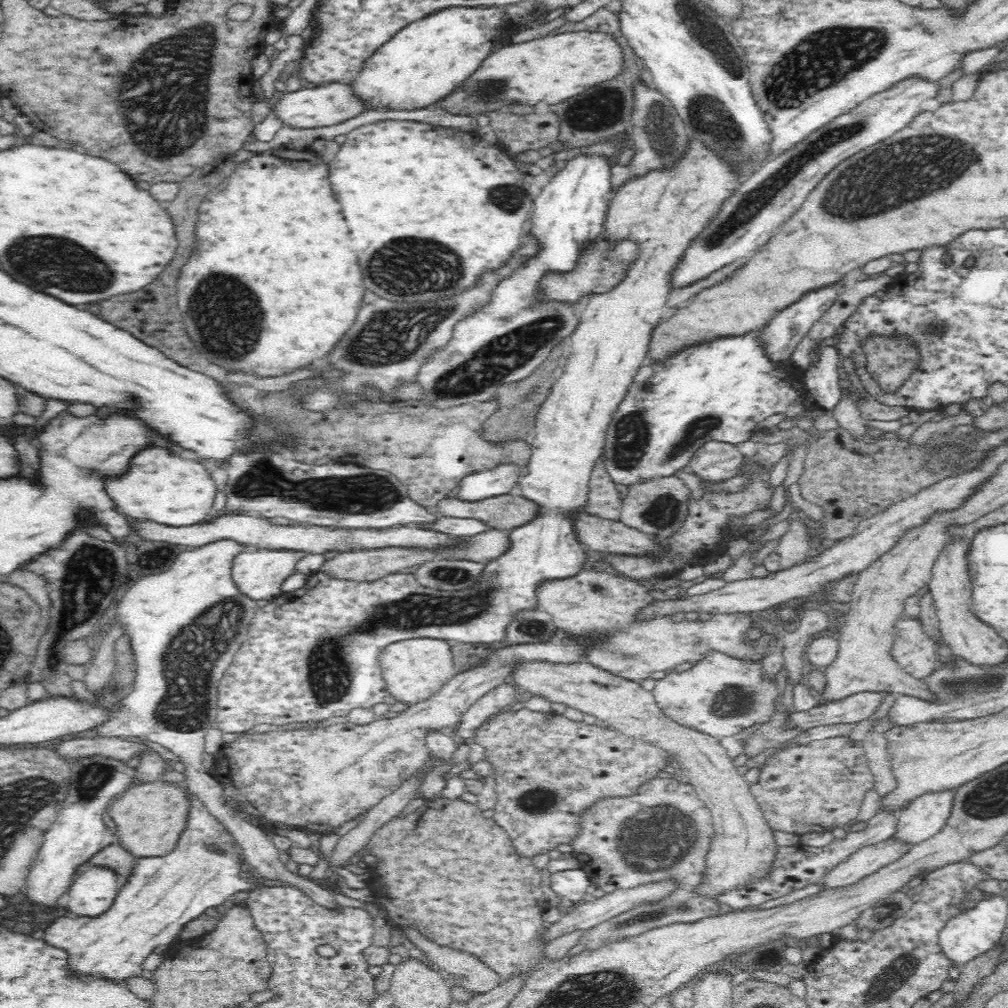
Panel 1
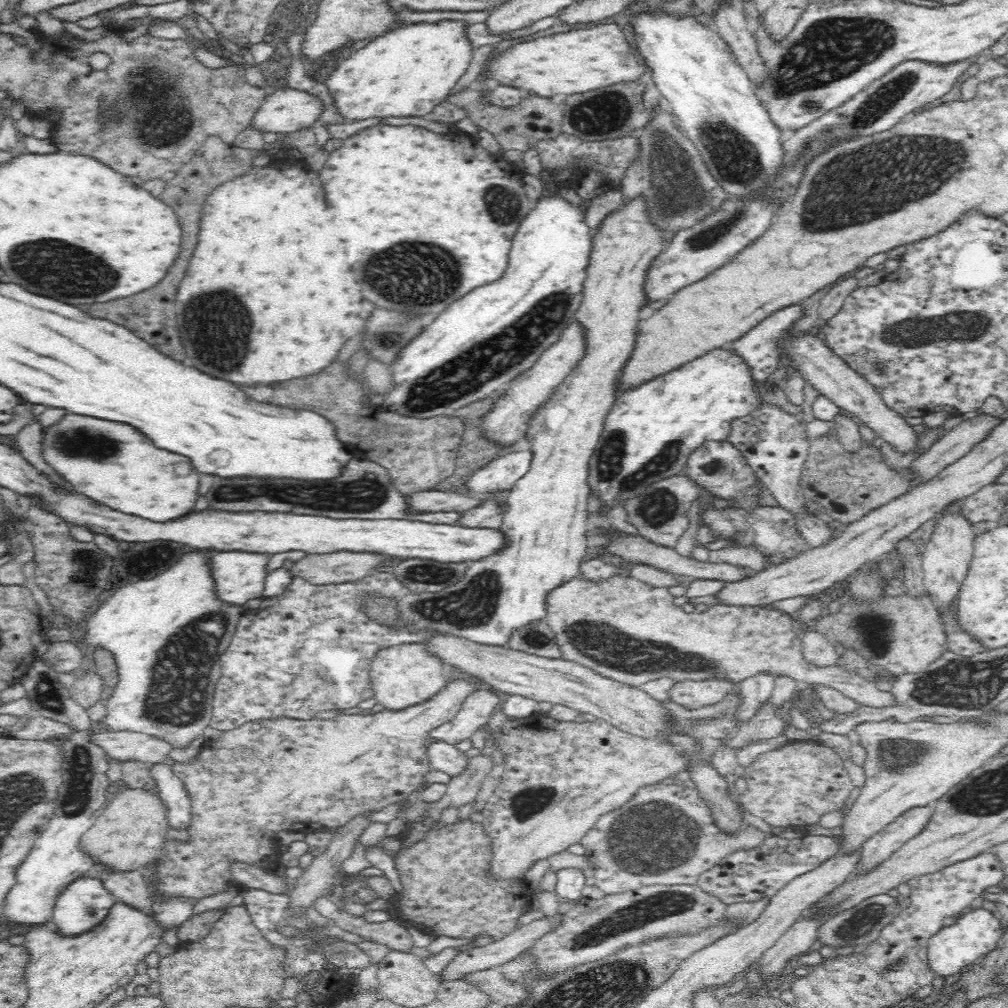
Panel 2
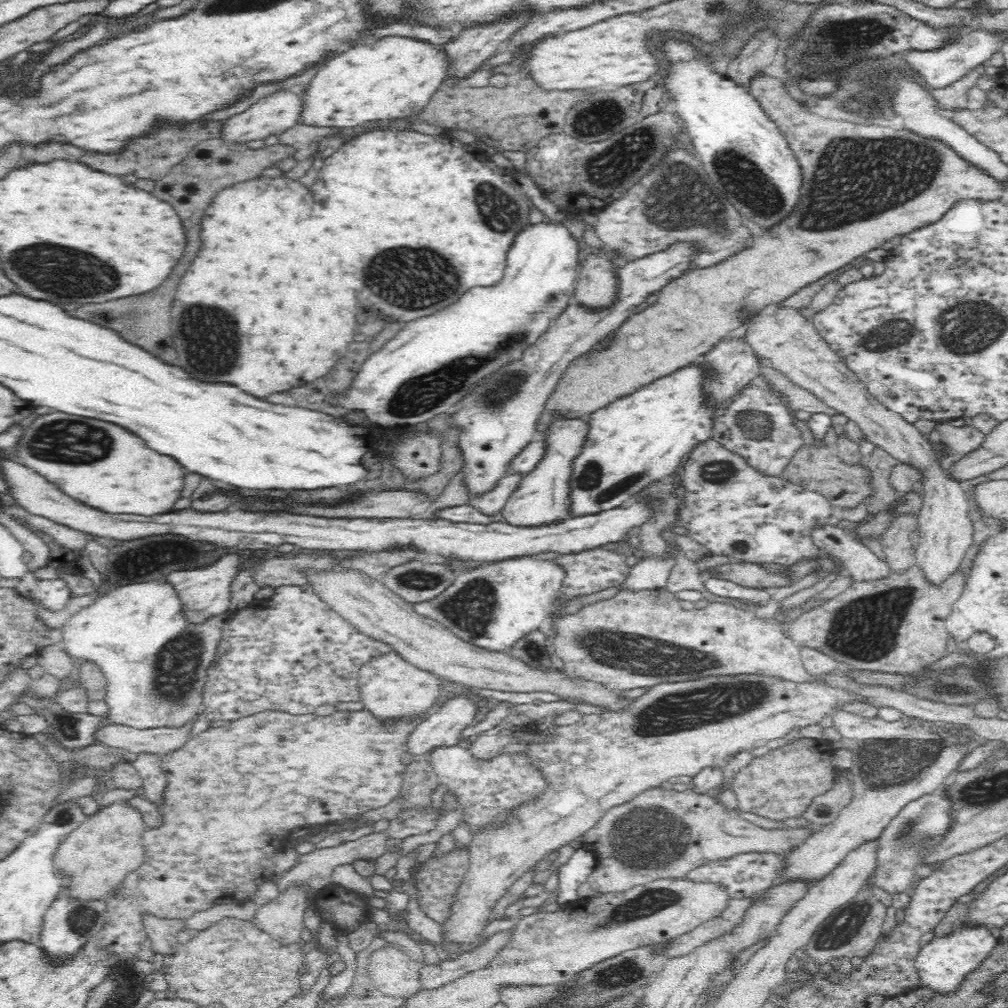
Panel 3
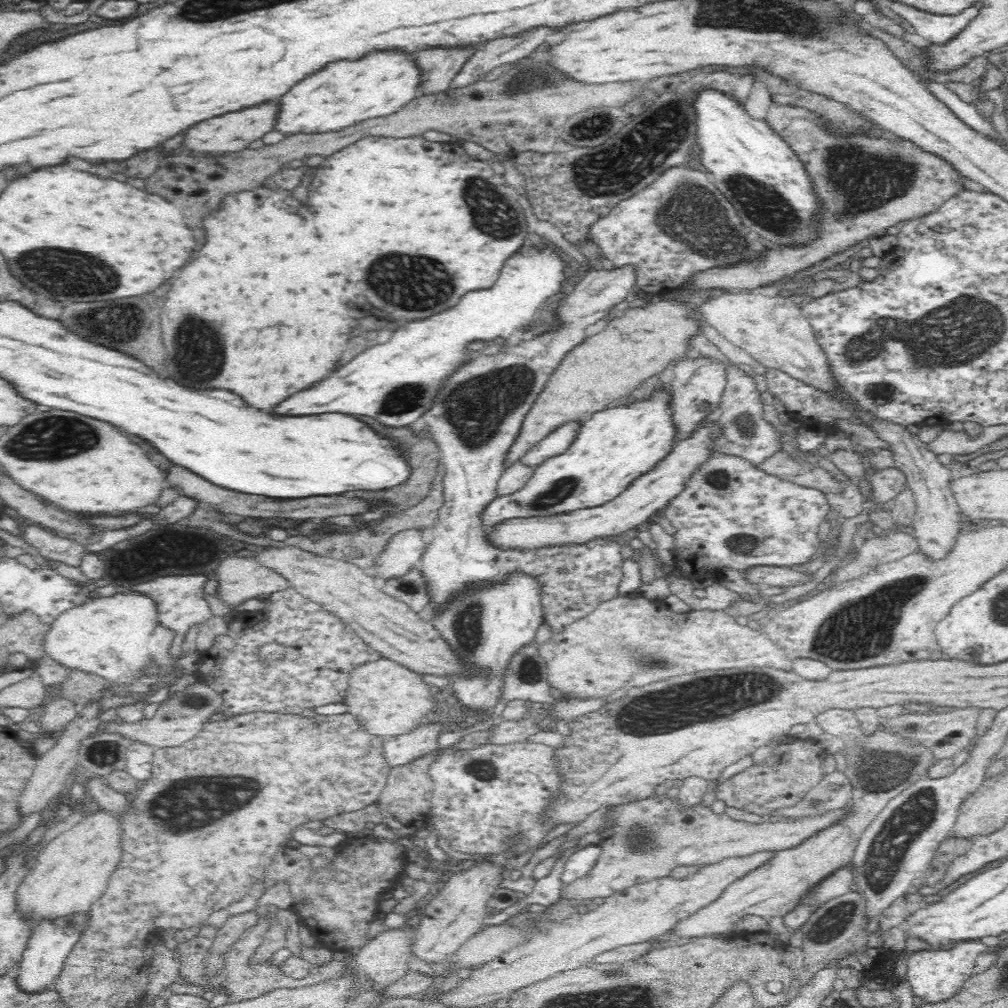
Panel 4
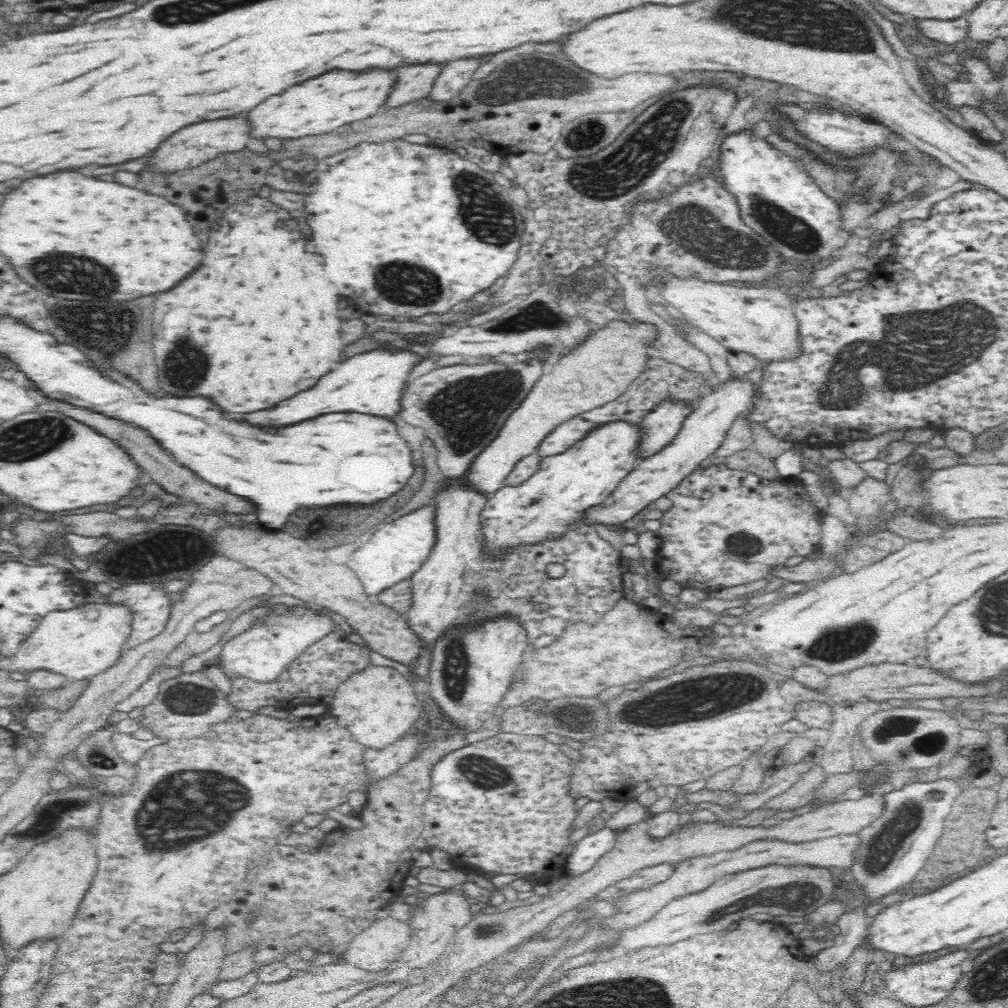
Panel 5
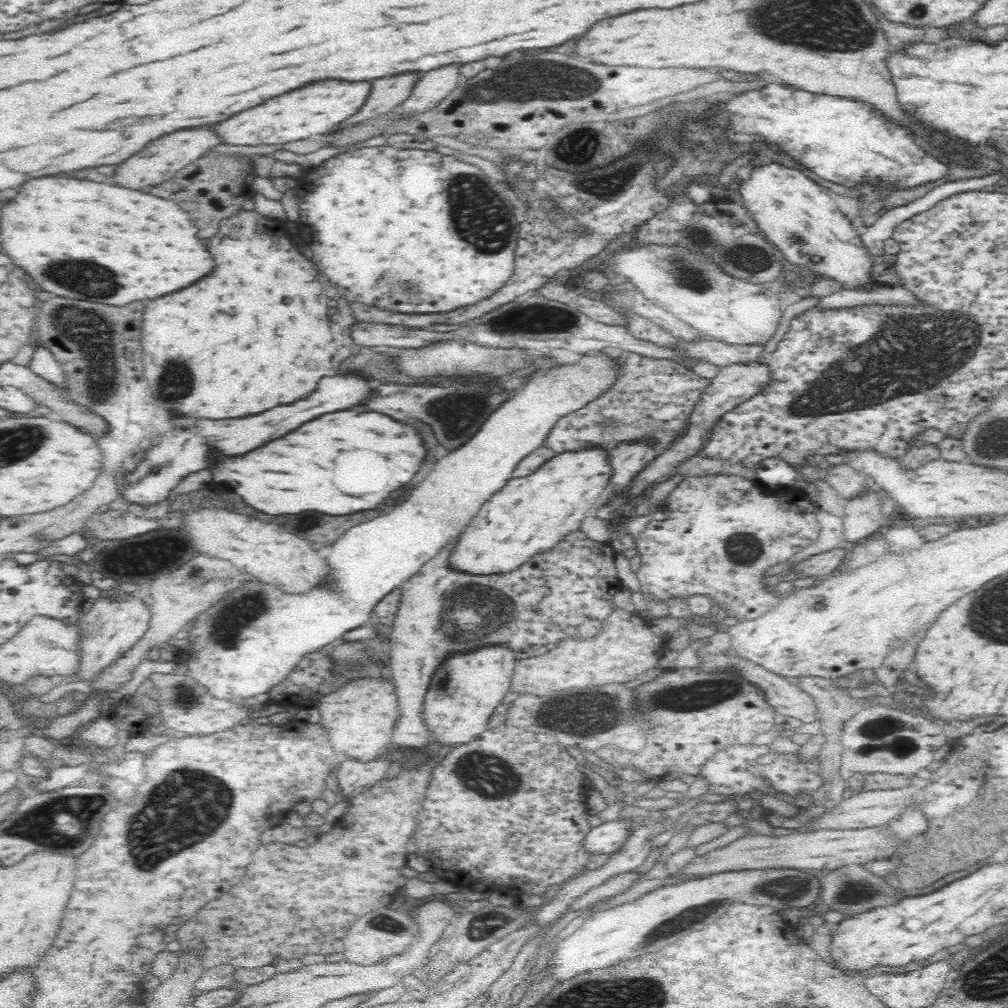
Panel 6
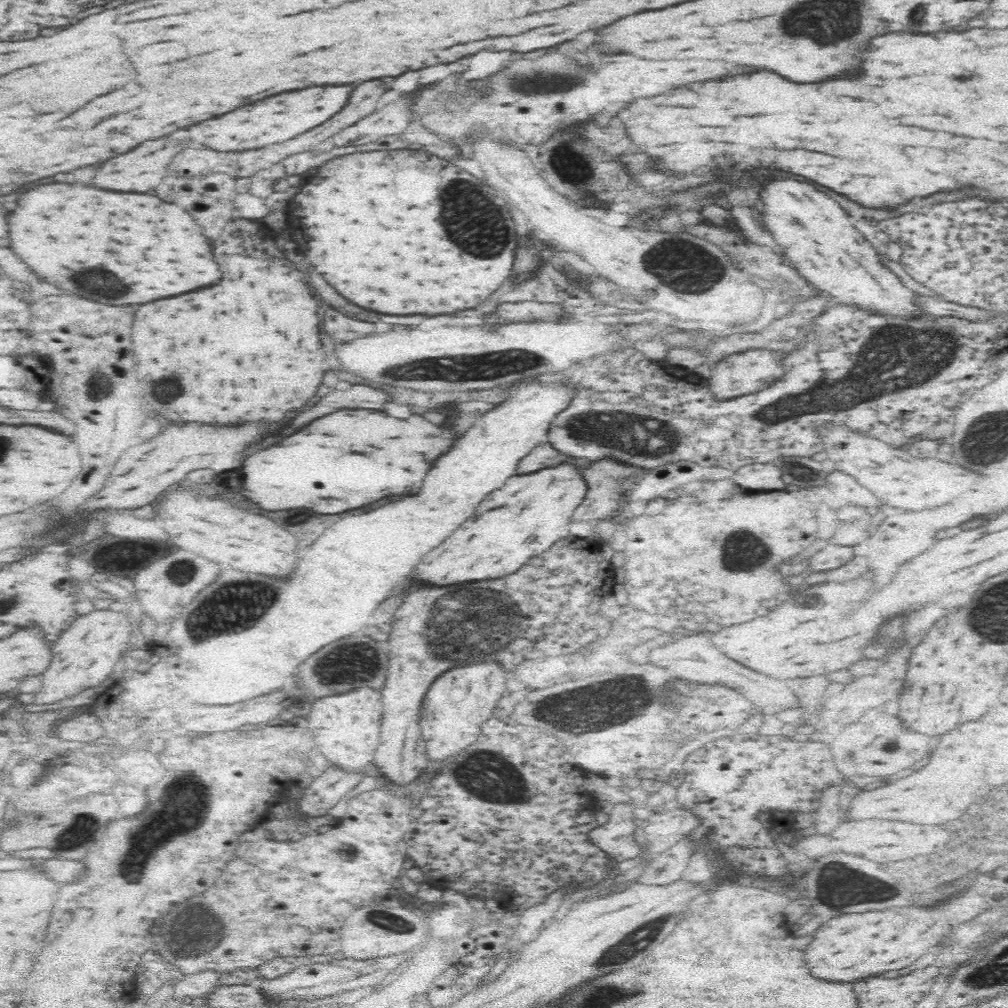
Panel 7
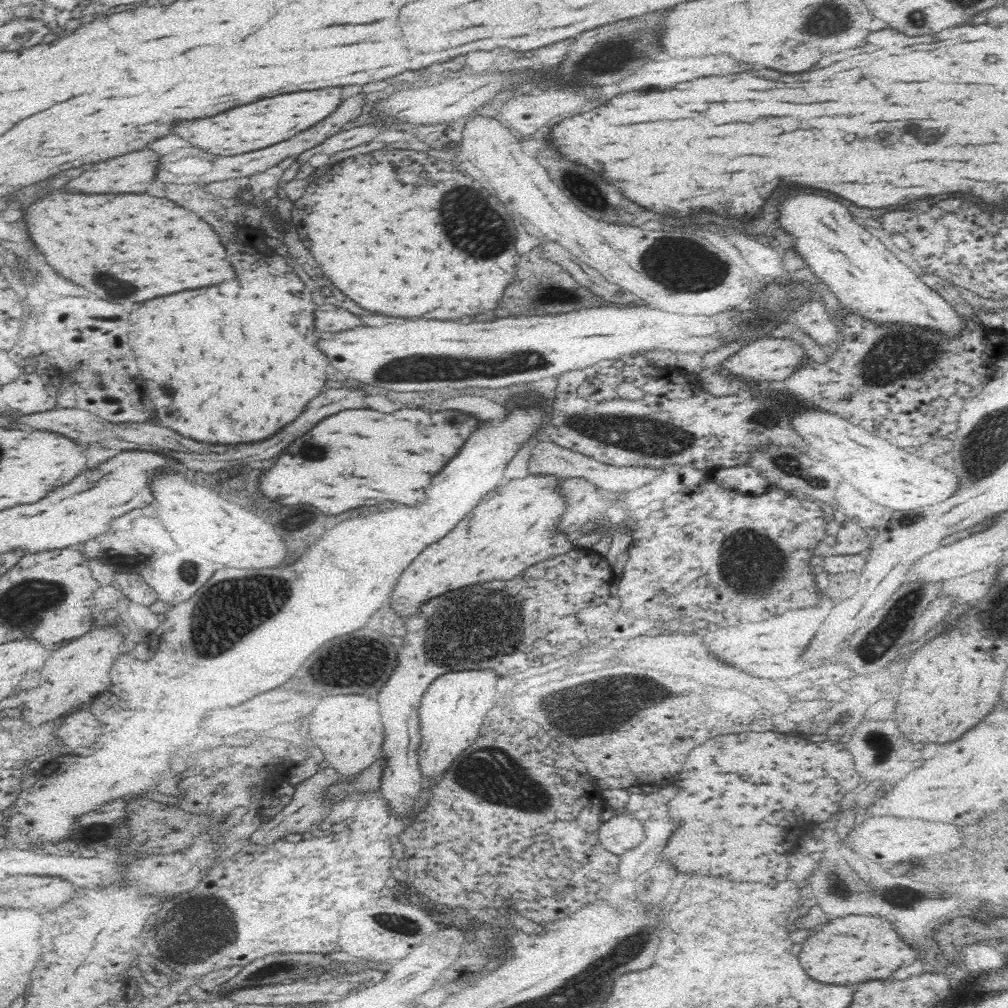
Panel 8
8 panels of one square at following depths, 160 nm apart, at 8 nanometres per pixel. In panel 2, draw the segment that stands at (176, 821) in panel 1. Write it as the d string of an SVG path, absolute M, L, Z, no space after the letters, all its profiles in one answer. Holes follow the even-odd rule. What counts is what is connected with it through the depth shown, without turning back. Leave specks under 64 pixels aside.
M124 790L102 806L102 814L79 836L77 848L105 872L132 872L154 862L166 838L165 812L154 790Z

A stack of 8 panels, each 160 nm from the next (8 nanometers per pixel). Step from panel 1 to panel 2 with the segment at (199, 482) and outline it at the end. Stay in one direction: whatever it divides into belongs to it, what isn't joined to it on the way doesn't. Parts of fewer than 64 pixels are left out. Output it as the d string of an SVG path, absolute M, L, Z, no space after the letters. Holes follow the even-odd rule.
M64 414L58 422L42 430L40 457L52 468L54 475L66 480L76 492L124 514L134 514L146 520L164 522L164 520L178 518L180 514L188 514L196 500L198 474L196 470L192 470L192 466L188 466L188 458L176 454L164 454L164 450L156 450L152 442L148 442L148 438L144 438L140 432L132 430L130 426L116 424L114 421Z

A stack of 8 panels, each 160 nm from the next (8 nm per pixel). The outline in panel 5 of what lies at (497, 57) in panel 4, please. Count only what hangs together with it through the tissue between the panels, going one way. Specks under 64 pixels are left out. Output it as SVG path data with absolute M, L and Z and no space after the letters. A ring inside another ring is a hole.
M456 60L444 64L430 87L427 98L430 102L446 102L454 98L472 80L474 70L476 60Z

